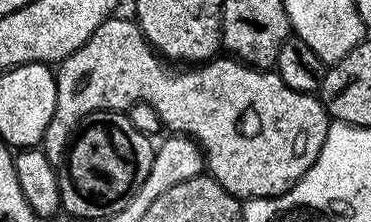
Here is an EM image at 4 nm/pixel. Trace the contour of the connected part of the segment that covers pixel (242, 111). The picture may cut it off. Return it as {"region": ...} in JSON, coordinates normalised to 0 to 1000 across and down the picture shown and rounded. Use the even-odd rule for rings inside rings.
{"region":[[[310,72],[280,90],[280,108],[270,108],[270,126],[259,126],[259,144],[248,144],[248,162],[237,162],[237,180],[224,207],[205,216],[205,234],[194,234],[194,252],[183,252],[173,275],[154,284],[151,505],[140,505],[140,541],[129,541],[129,595],[119,595],[108,671],[121,685],[135,730],[148,739],[164,734],[167,716],[178,707],[178,667],[189,635],[189,613],[221,536],[261,495],[340,505],[353,477],[367,473],[372,459],[385,459],[388,468],[407,473],[429,509],[439,572],[450,590],[499,604],[520,622],[544,662],[550,748],[561,770],[563,797],[580,802],[625,883],[636,883],[647,901],[752,892],[757,874],[776,865],[814,806],[819,775],[830,775],[830,757],[841,757],[852,703],[863,703],[863,667],[873,667],[873,631],[884,613],[884,577],[895,536],[881,514],[876,486],[871,486],[865,437],[822,423],[819,414],[798,414],[787,396],[776,396],[776,378],[765,378],[765,360],[736,311],[668,297],[628,252],[598,257],[580,252],[563,279],[526,293],[520,306],[472,306],[456,275],[442,270],[437,248],[407,207],[404,185],[394,176],[388,144],[372,122],[372,104],[358,77],[342,72],[342,81],[326,81],[326,72]]]}

